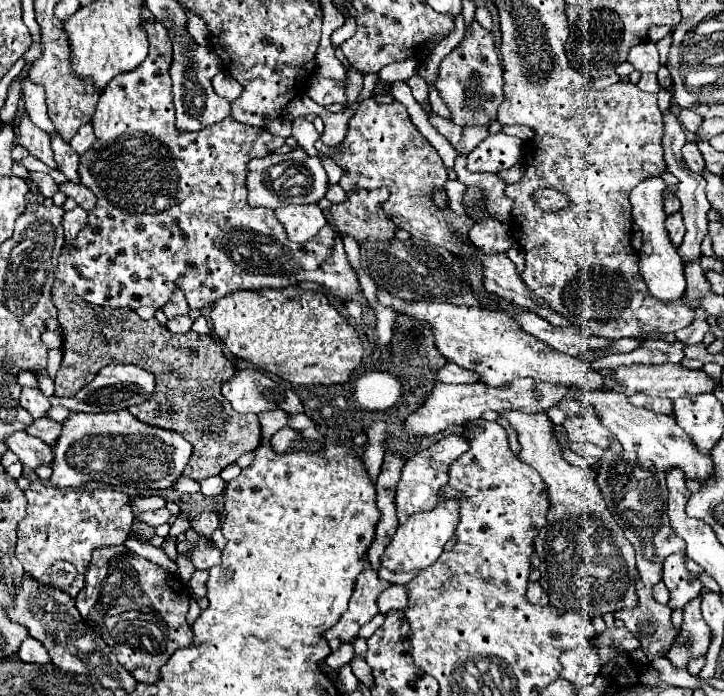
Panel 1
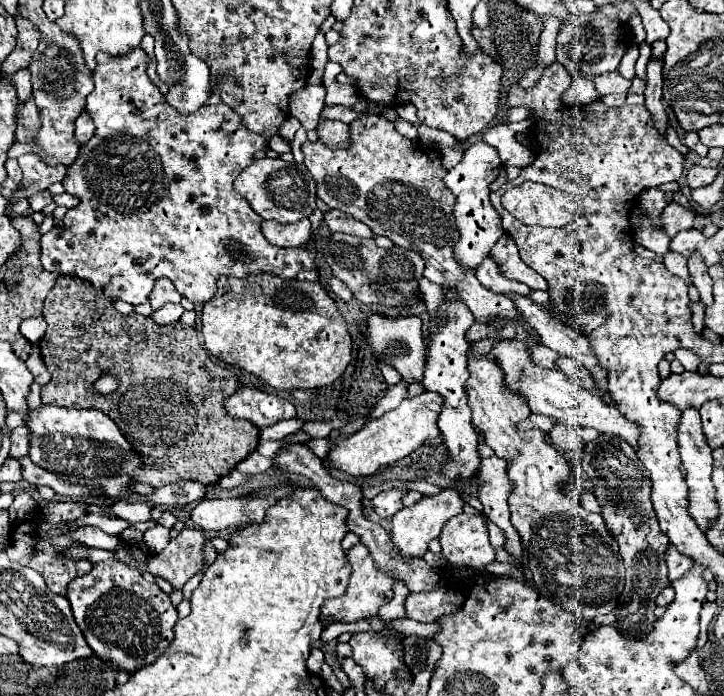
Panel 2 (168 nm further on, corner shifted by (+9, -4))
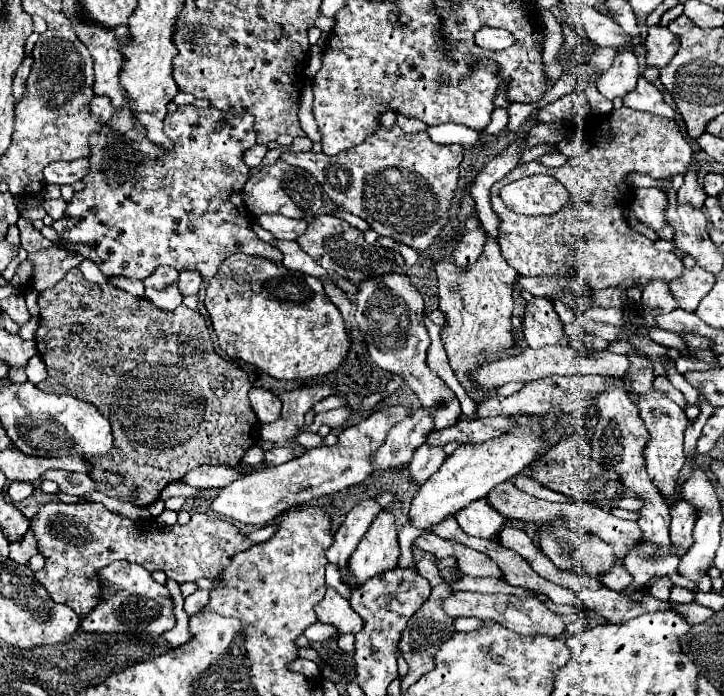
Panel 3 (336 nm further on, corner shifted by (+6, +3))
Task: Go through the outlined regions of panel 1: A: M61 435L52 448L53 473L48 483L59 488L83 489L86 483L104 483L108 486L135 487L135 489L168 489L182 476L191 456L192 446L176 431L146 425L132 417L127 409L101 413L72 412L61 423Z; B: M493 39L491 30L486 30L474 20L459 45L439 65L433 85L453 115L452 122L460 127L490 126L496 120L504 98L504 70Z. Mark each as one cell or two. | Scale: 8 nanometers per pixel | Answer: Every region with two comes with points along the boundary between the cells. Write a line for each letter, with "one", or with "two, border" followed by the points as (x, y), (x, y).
A: one
B: one

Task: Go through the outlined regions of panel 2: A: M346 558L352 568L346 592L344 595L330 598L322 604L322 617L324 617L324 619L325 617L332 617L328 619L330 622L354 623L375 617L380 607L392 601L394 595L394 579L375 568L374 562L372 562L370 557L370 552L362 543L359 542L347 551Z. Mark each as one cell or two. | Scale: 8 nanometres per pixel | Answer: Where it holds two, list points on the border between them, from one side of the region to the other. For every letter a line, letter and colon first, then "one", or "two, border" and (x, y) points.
A: one

